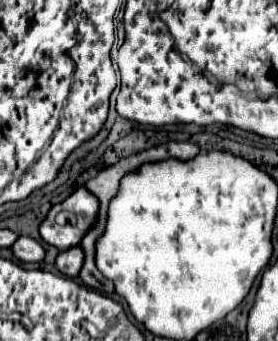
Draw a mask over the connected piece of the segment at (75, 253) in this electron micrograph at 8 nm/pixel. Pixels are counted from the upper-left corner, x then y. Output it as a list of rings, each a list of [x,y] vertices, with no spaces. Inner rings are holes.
[[[74,246],[72,250],[64,250],[64,252],[60,252],[58,258],[56,258],[58,270],[60,270],[62,274],[70,276],[70,278],[78,276],[82,264],[84,264],[84,250],[82,250],[80,246]]]

